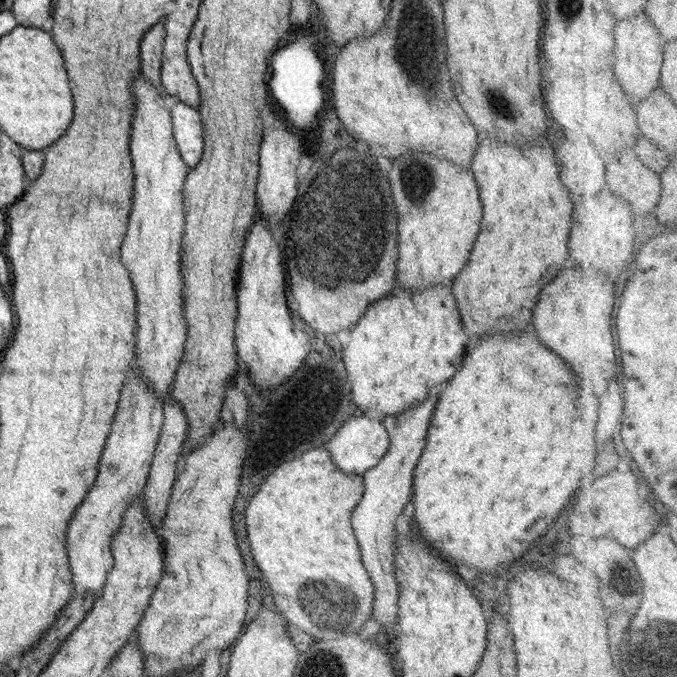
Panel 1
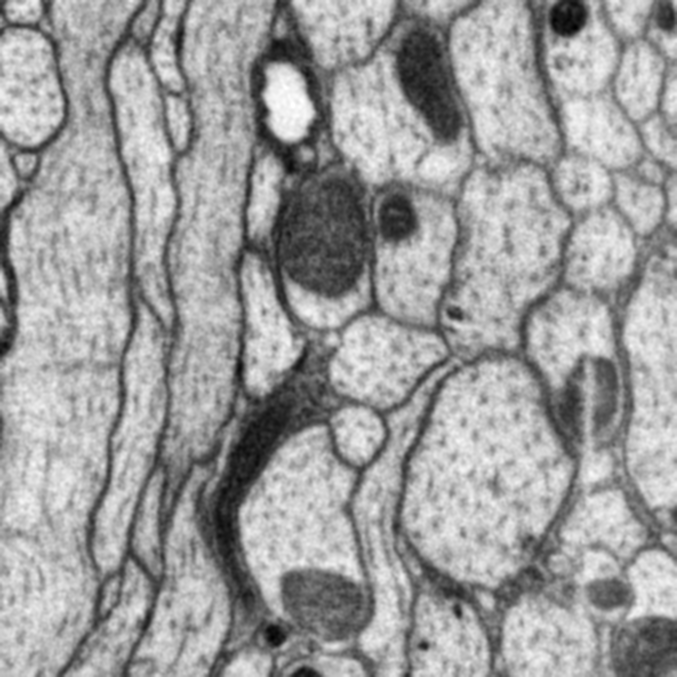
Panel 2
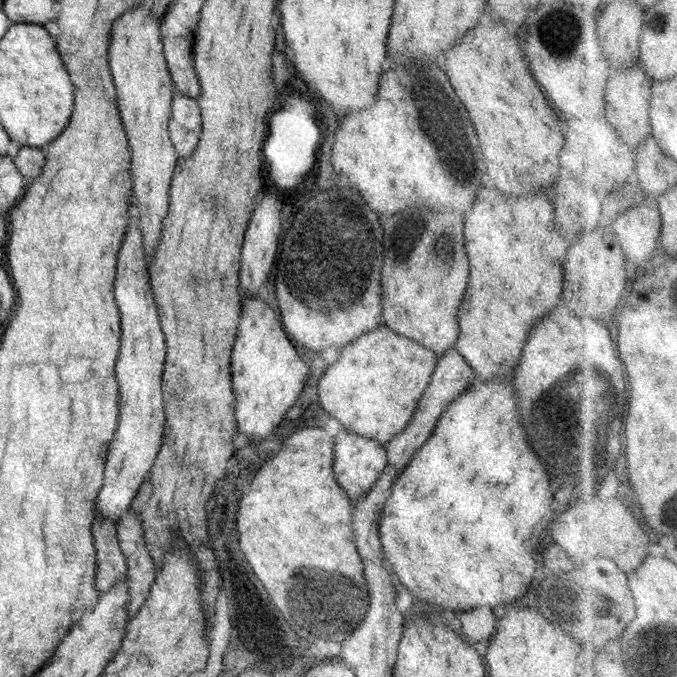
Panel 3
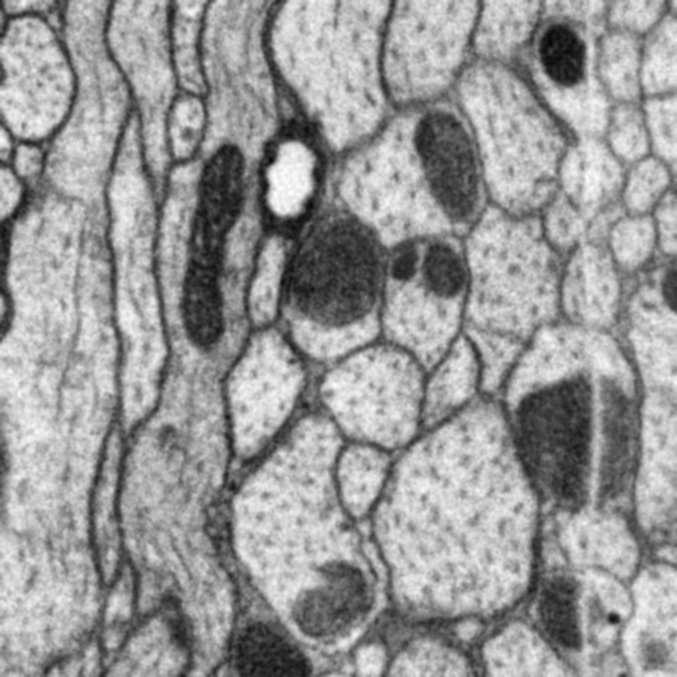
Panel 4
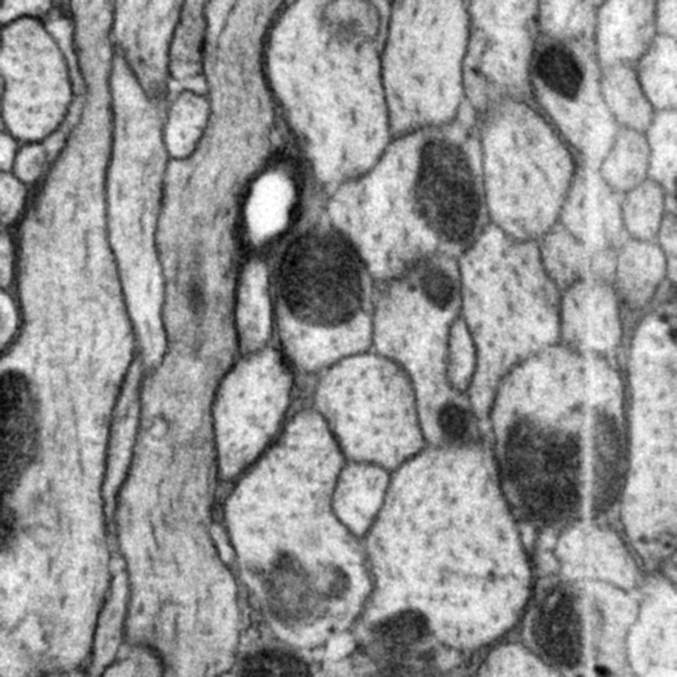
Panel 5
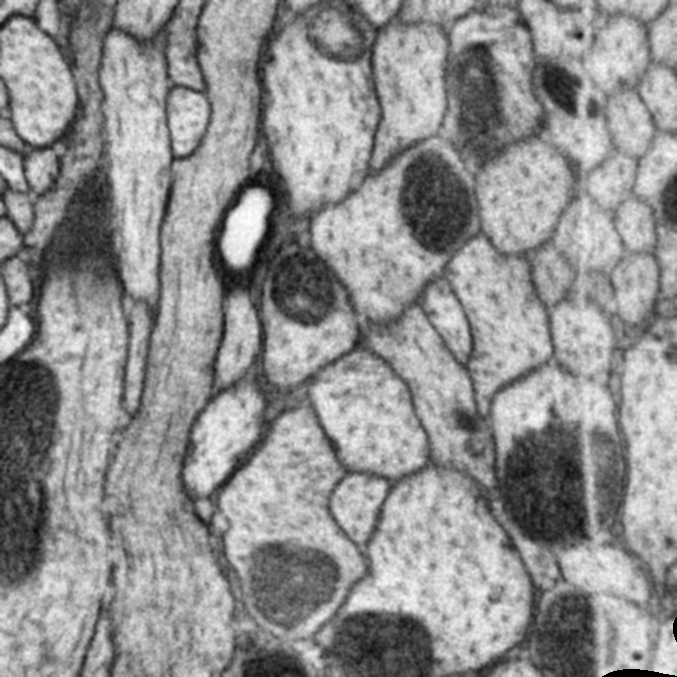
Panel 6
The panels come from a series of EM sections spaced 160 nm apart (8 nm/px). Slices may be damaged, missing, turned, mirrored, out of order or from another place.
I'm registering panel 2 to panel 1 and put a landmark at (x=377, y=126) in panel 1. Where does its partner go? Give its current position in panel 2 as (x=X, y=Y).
(x=372, y=124)

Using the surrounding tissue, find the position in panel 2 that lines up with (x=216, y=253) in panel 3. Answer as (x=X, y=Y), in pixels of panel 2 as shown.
(x=216, y=241)

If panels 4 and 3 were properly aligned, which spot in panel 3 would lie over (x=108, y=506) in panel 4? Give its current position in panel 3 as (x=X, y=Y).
(x=116, y=501)

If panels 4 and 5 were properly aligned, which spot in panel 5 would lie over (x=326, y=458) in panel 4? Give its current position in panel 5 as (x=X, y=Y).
(x=325, y=464)

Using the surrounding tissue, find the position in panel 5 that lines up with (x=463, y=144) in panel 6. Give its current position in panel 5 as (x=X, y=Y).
(x=471, y=145)

